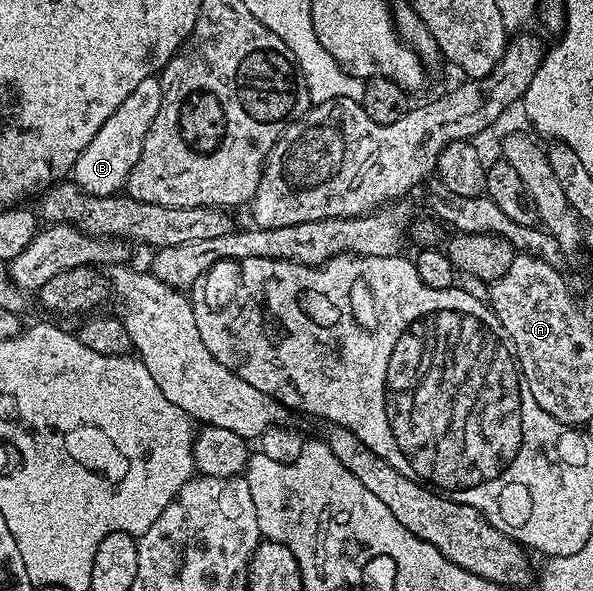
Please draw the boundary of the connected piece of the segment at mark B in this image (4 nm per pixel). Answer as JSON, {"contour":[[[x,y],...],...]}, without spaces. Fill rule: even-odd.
{"contour":[[[159,76],[142,79],[142,83],[122,99],[122,107],[118,107],[102,127],[98,127],[98,135],[90,139],[86,151],[82,151],[76,160],[71,172],[75,185],[95,197],[117,196],[127,186],[130,171],[134,171],[134,163],[138,163],[138,155],[142,155],[142,143],[146,143],[158,107],[162,107]]]}

